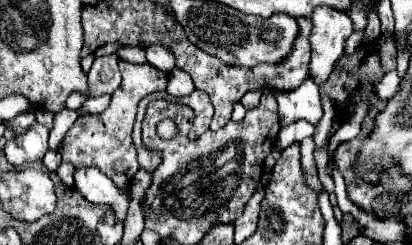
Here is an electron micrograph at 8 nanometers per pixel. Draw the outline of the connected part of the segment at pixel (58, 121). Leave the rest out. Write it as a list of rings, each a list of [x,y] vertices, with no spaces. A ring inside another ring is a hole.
[[[62,110],[54,116],[54,128],[50,130],[50,150],[58,148],[60,140],[66,136],[68,128],[72,128],[76,118],[78,118],[78,112],[74,110]]]

